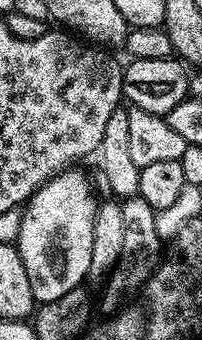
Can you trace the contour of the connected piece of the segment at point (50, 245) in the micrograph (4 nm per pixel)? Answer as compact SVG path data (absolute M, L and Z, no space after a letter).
M65 170L47 180L23 205L18 247L37 305L54 302L88 280L98 199L84 172Z

